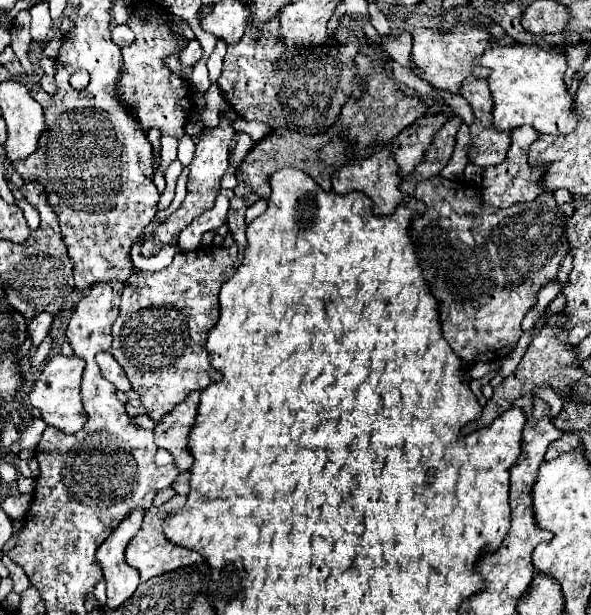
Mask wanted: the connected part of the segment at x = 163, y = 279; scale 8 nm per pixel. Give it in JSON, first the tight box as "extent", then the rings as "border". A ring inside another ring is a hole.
{"extent":[111,246,237,422],"border":[[[199,246],[193,252],[179,252],[175,260],[159,270],[159,272],[133,272],[129,280],[123,282],[121,292],[121,312],[119,318],[113,324],[113,346],[111,356],[119,362],[119,366],[125,370],[129,382],[133,384],[133,390],[139,392],[141,404],[149,410],[149,416],[159,422],[167,412],[171,412],[181,400],[185,400],[191,392],[203,390],[209,384],[217,382],[221,378],[219,372],[209,364],[209,356],[205,352],[205,338],[207,332],[213,328],[213,324],[219,320],[219,288],[225,280],[233,276],[233,262],[237,258],[237,246],[231,248],[203,248]]]}

